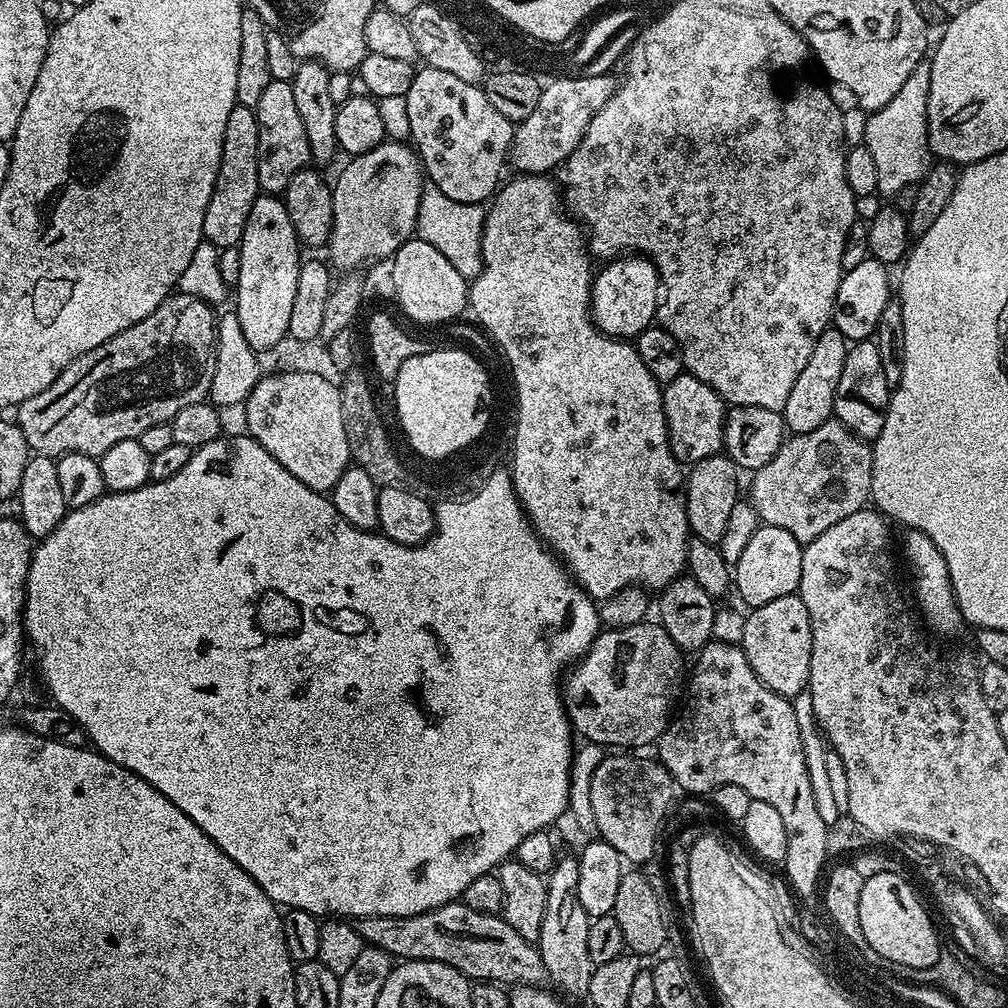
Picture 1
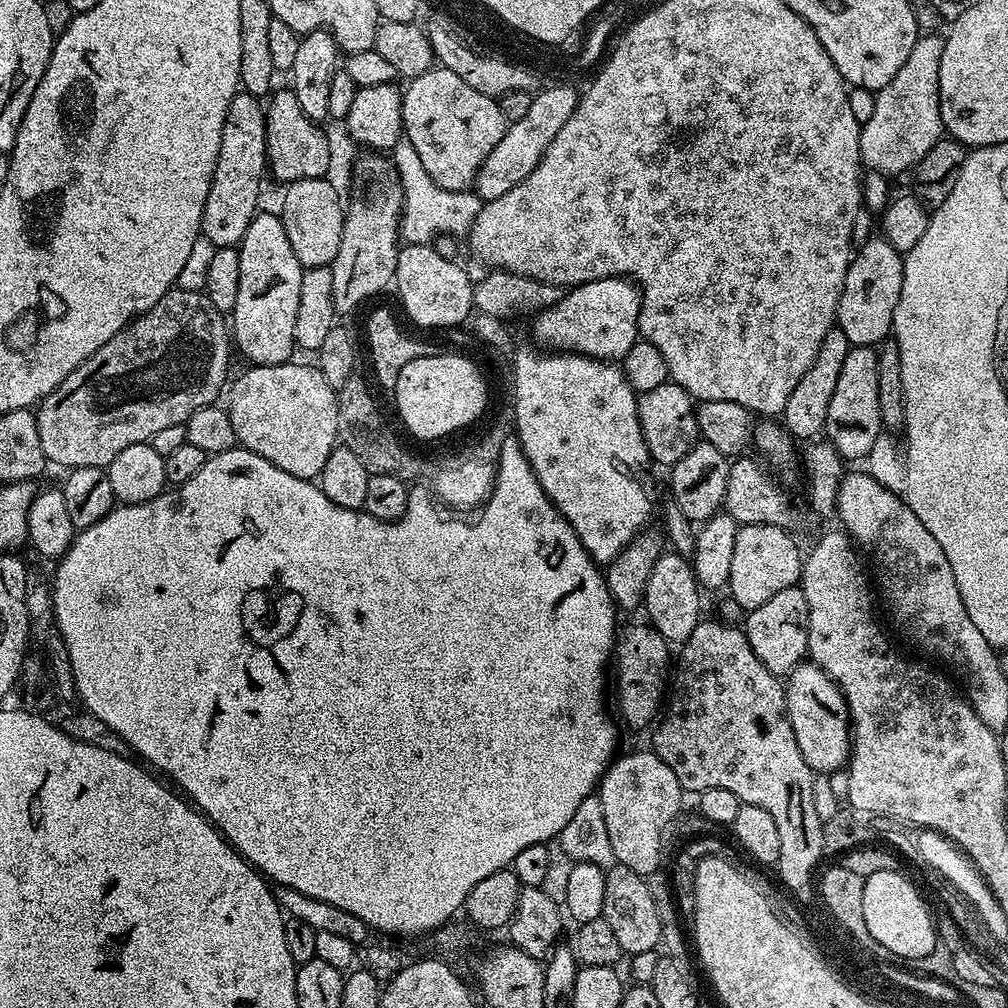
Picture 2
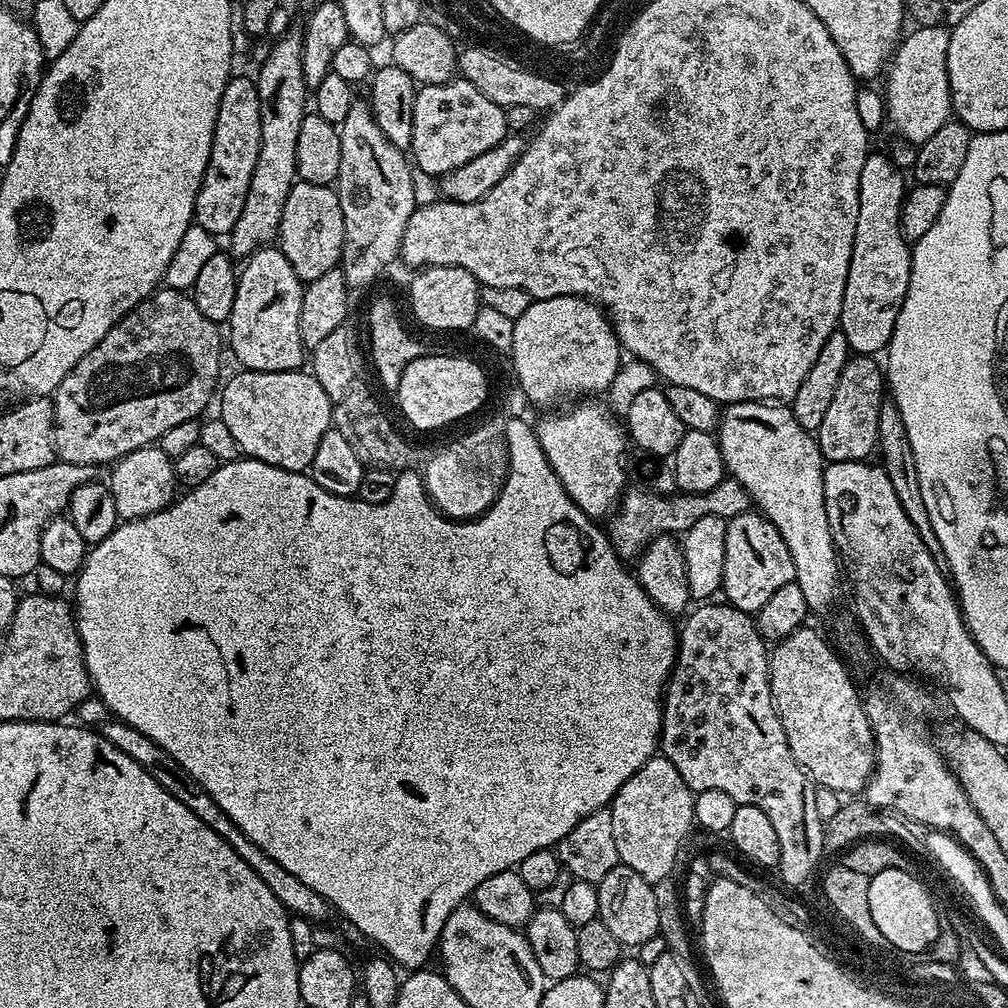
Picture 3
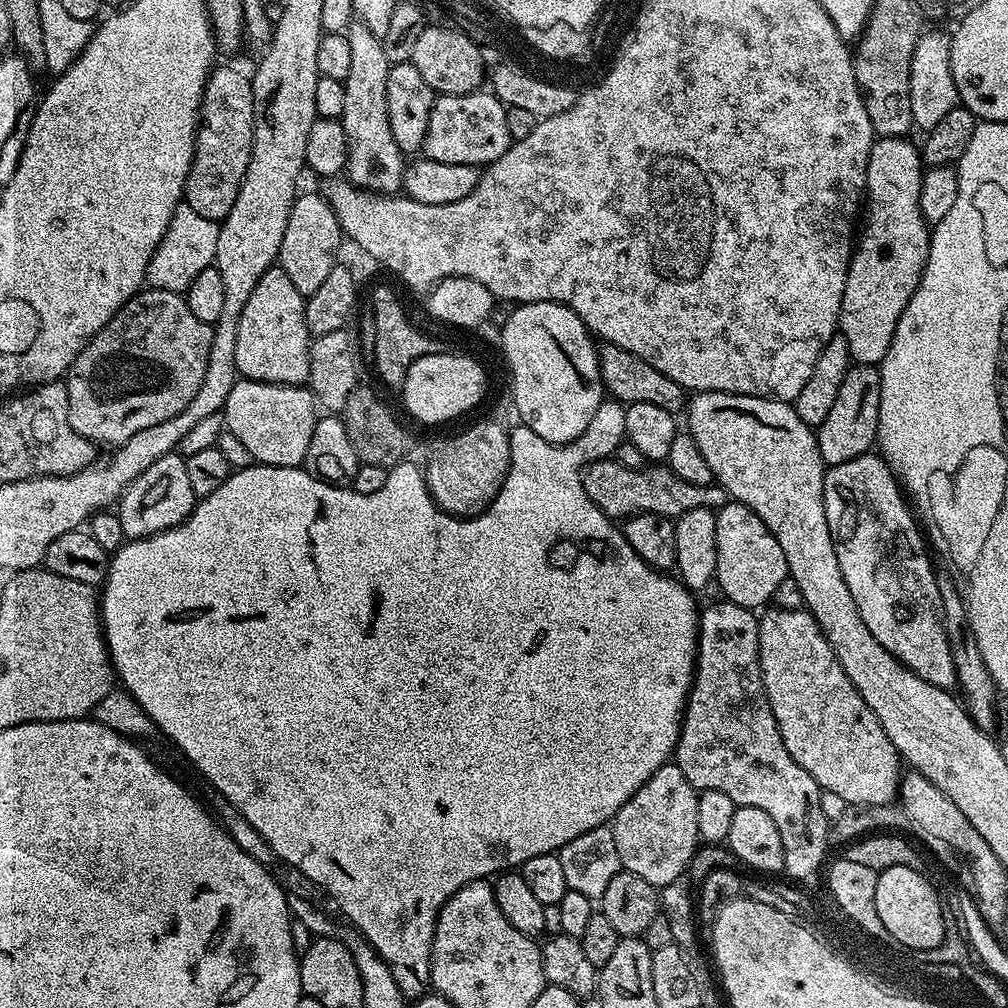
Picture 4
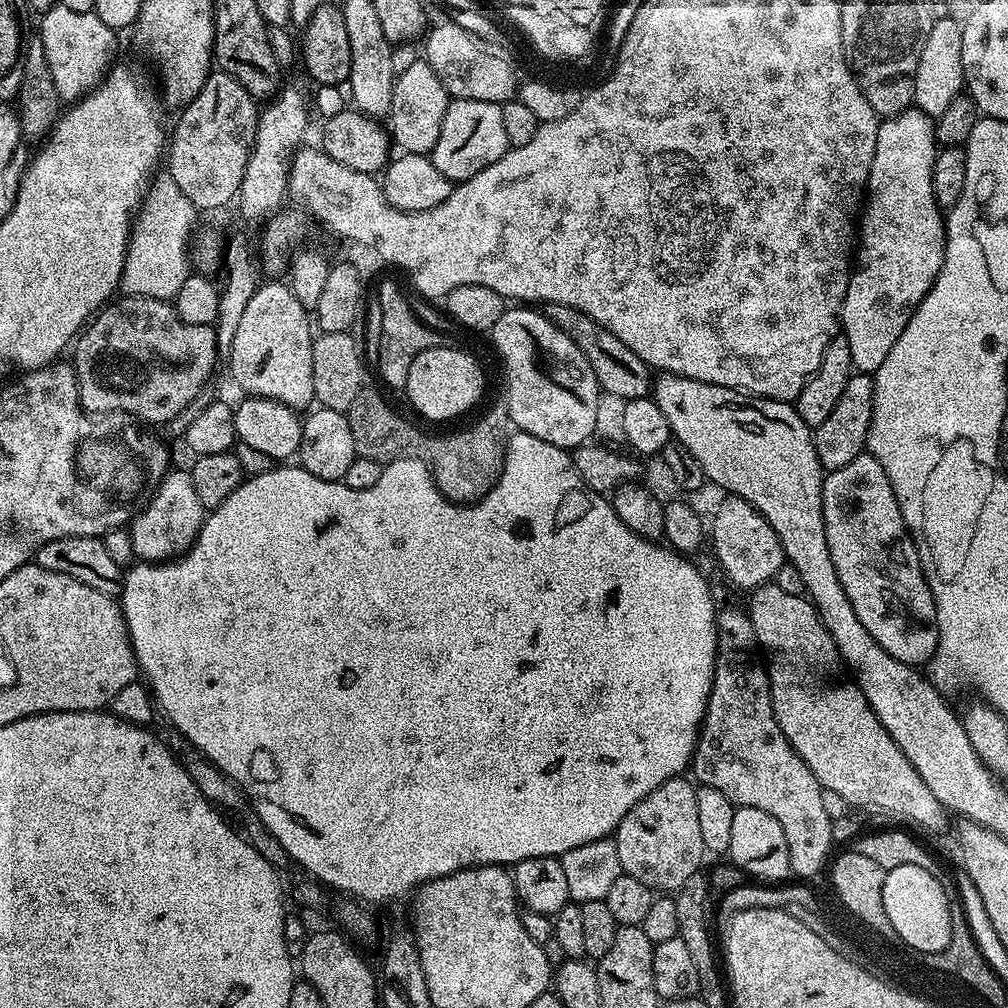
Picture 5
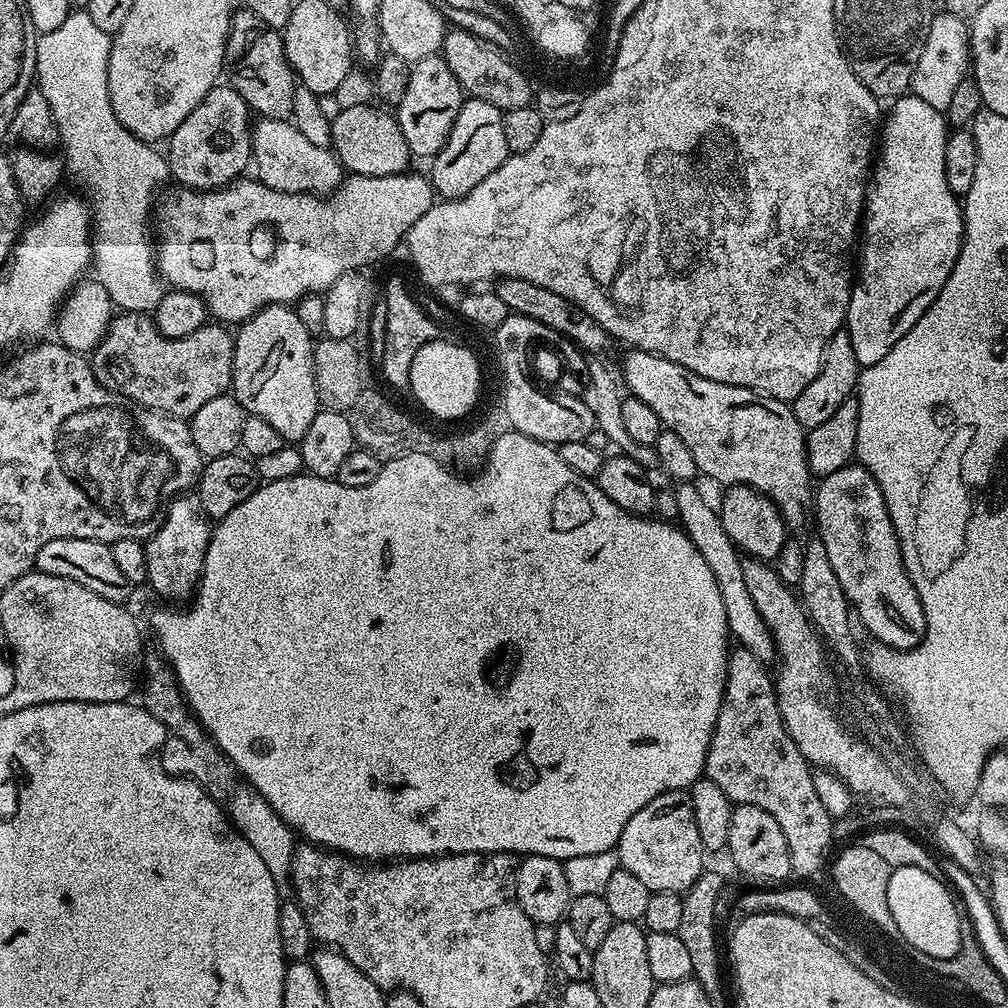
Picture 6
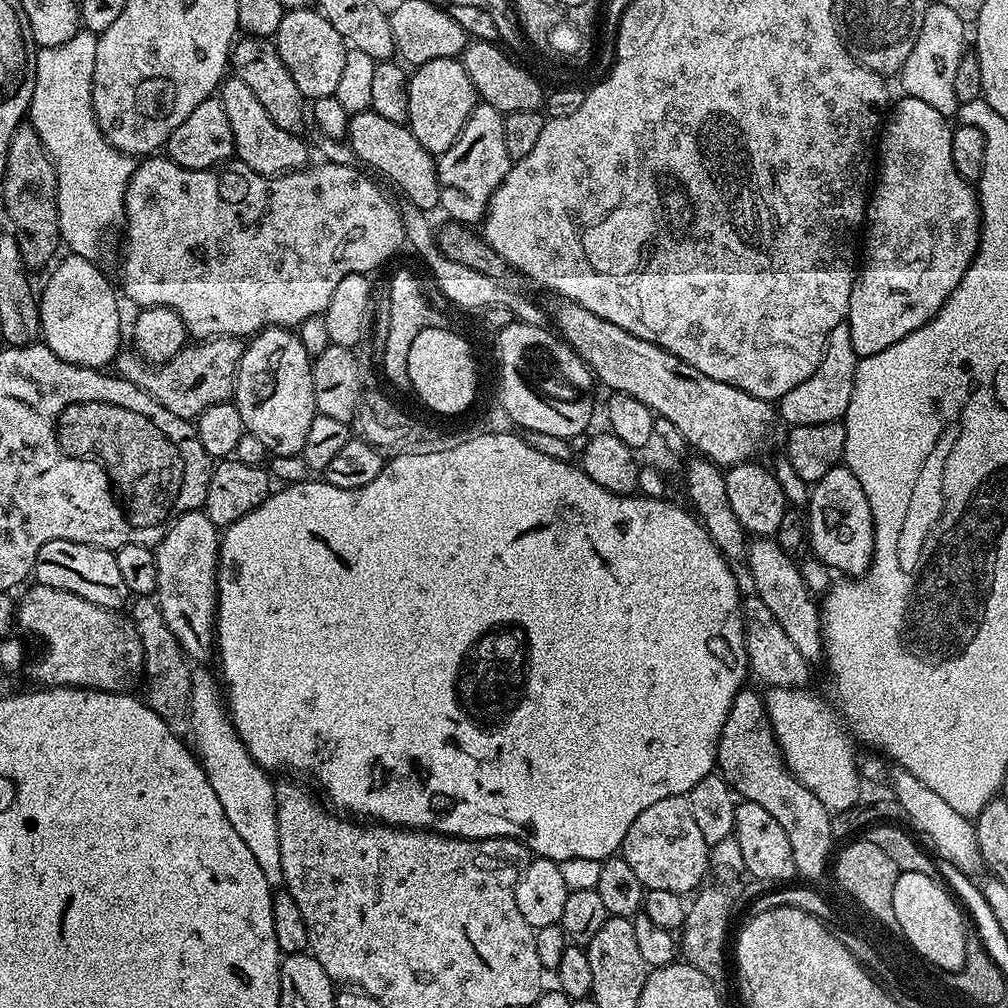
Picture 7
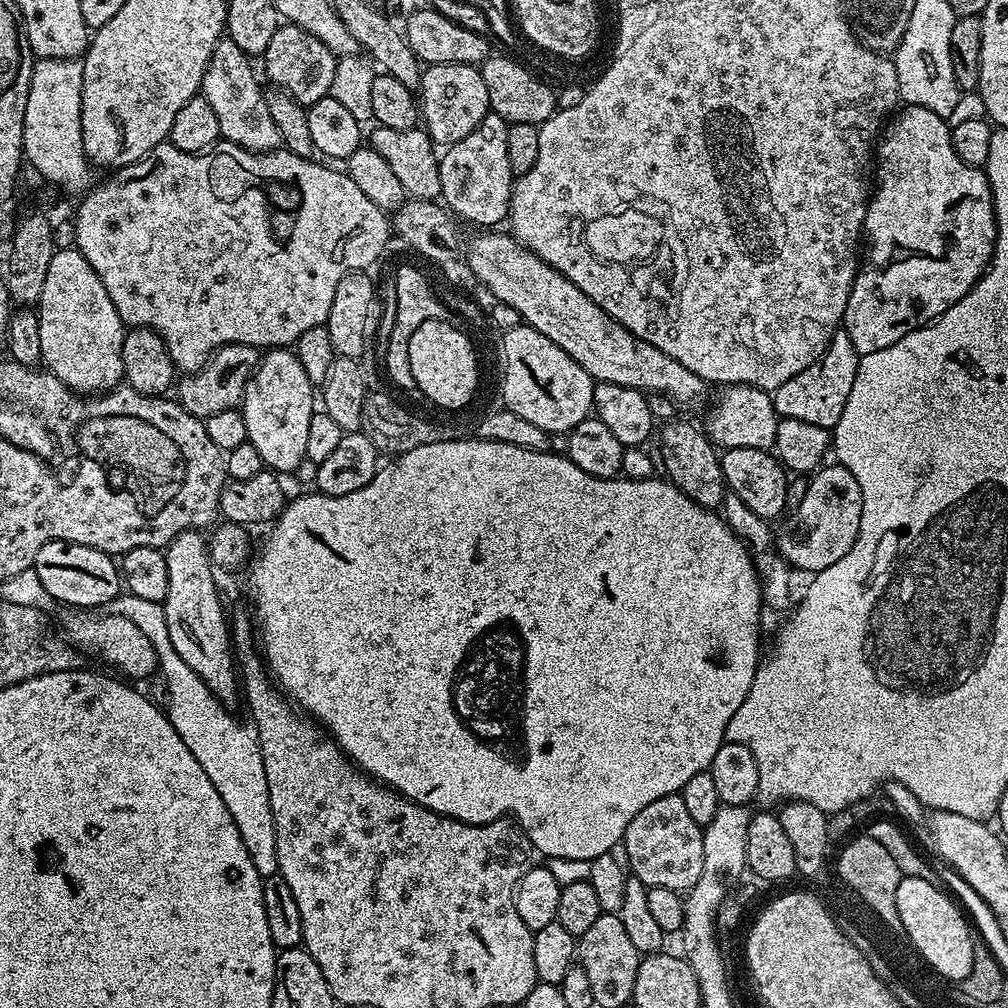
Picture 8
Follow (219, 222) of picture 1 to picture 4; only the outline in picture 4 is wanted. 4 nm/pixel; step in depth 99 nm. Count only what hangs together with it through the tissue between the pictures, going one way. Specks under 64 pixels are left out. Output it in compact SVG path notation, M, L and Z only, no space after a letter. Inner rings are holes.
M213 67L208 74L208 82L204 87L204 97L200 103L200 119L196 130L196 149L190 166L188 181L184 187L184 200L202 218L221 221L230 214L234 201L238 199L238 190L242 186L242 178L246 174L246 166L250 166L252 139L254 138L254 90L249 73L239 72L236 68Z

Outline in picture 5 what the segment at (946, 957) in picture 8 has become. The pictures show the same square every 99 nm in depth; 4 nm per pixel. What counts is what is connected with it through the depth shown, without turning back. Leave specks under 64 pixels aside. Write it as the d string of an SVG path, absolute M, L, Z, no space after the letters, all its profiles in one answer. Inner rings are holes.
M899 865L884 873L882 906L886 906L886 918L890 918L891 926L894 926L906 946L913 947L914 950L944 951L951 940L951 905L947 902L941 881L916 865Z

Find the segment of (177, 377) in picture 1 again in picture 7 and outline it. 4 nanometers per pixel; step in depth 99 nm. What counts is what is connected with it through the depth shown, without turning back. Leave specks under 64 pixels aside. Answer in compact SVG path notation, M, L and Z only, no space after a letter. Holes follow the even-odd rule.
M213 336L210 340L189 343L170 362L146 366L135 351L124 350L114 361L115 375L138 386L150 398L154 398L170 414L178 414L184 420L192 420L215 404L223 404L233 395L236 387L236 371L246 344L239 336Z

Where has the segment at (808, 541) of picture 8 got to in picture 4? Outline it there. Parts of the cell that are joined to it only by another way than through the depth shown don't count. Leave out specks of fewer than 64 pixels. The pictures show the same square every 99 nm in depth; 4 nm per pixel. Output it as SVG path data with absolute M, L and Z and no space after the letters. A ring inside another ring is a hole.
M865 454L850 462L831 465L824 474L824 505L842 578L846 578L846 586L854 597L854 606L858 606L858 614L862 614L862 622L866 622L866 630L870 630L870 634L874 634L874 638L878 638L878 642L894 654L894 658L918 674L918 678L939 688L955 689L956 671L950 646L946 642L944 611L936 581L937 569L932 568L933 557L926 547L921 525L906 503L905 493L883 456Z

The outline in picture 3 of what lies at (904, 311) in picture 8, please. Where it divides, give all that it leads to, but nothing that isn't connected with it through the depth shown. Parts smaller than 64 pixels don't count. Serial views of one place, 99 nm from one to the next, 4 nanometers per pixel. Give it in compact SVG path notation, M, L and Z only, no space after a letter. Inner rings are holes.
M870 154L858 181L858 226L846 274L839 331L846 334L849 349L856 354L880 354L894 334L894 322L910 286L912 248L900 235L900 208L906 195L905 173L887 155Z

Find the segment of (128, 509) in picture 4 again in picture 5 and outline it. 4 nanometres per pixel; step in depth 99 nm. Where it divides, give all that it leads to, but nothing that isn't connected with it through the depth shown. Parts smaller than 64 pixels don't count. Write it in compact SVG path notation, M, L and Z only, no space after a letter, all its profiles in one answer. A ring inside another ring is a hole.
M169 470L130 521L134 554L144 562L168 562L183 556L198 538L205 515L206 510L194 490L191 471Z

